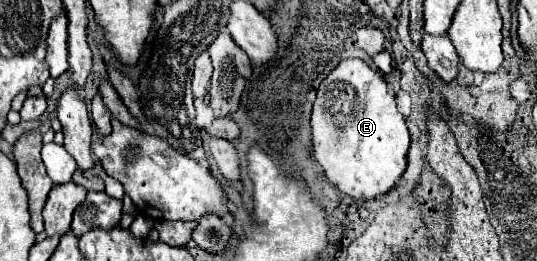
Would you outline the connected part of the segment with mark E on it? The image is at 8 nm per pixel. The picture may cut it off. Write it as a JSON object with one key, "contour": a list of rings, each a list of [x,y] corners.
{"contour":[[[344,59],[338,67],[320,83],[312,111],[312,143],[314,157],[326,171],[326,177],[346,195],[354,199],[374,199],[390,191],[400,175],[406,171],[406,155],[410,147],[410,133],[406,119],[396,107],[396,97],[388,91],[388,85],[376,69],[362,59]]]}

